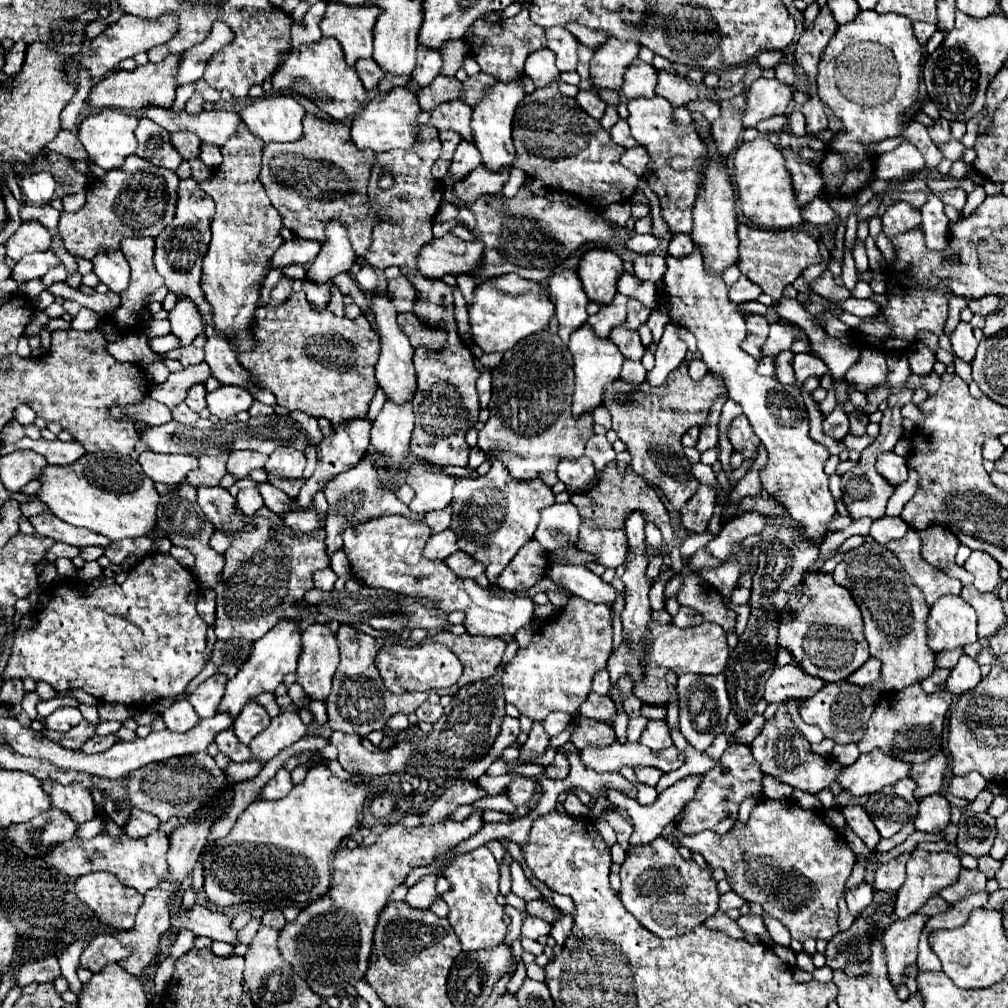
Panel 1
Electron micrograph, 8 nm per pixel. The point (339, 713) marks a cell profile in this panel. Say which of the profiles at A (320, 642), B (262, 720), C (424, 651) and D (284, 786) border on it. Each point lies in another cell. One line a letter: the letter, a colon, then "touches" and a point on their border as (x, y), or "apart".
A: touches (338, 665)
B: apart
C: touches (378, 669)
D: apart

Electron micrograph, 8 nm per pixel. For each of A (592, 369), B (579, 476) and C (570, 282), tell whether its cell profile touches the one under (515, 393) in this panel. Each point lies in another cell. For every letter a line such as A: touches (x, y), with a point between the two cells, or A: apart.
A: touches (573, 388)
B: touches (561, 461)
C: touches (561, 340)

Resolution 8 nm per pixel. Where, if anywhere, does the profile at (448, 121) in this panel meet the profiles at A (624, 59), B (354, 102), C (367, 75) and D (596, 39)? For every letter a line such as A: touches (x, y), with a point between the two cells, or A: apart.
A: apart
B: apart
C: apart
D: apart

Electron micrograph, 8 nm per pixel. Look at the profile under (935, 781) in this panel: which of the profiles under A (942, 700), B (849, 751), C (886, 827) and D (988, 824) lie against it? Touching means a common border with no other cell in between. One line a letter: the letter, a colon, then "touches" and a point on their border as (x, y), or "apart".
A: touches (928, 759)
B: apart
C: touches (916, 787)
D: apart

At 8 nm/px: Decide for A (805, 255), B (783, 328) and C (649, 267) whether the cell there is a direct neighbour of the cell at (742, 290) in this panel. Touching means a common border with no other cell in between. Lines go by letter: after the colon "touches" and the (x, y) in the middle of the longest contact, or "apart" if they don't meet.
A: touches (754, 282)
B: apart
C: apart

